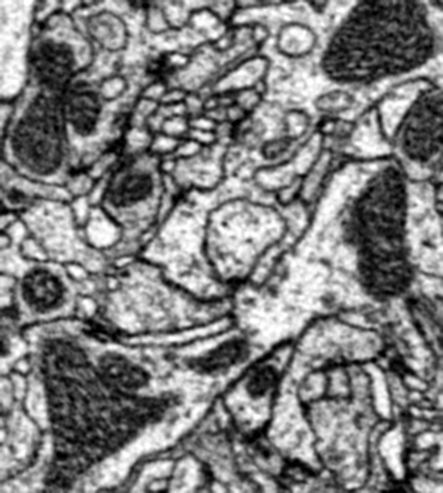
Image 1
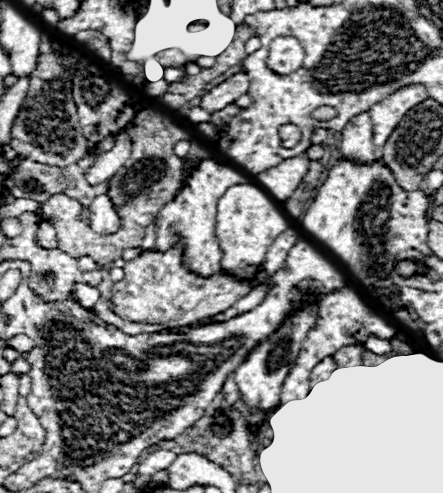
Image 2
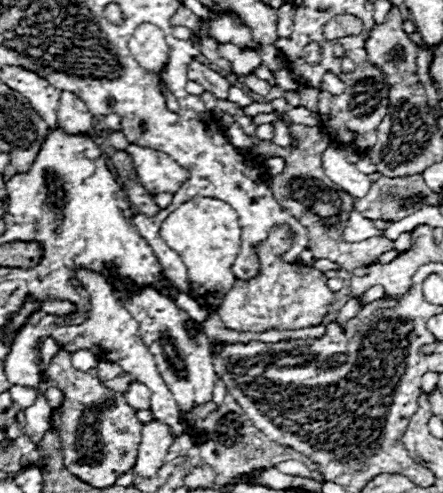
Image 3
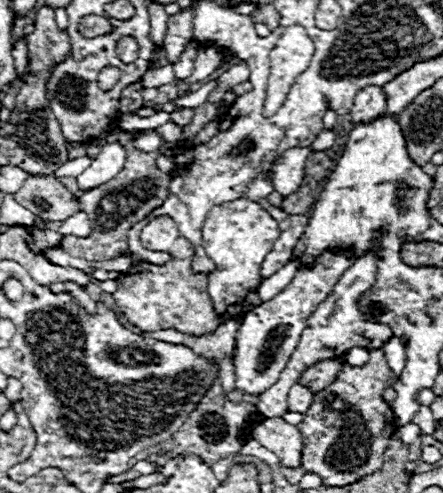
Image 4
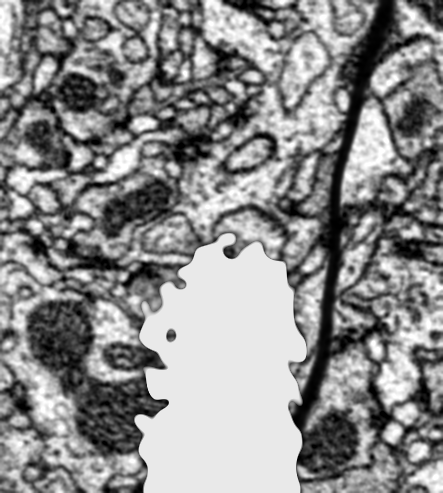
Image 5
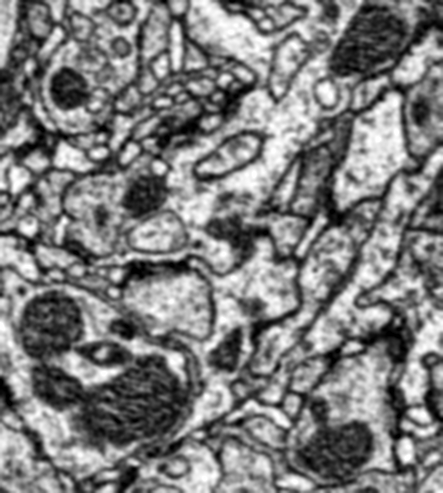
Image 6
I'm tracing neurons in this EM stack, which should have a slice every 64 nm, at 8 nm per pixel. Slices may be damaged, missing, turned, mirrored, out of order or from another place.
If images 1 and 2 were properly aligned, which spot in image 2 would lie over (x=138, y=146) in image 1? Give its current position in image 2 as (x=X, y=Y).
(x=153, y=127)

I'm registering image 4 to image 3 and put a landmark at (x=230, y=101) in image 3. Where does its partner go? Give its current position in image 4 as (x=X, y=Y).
(x=212, y=101)

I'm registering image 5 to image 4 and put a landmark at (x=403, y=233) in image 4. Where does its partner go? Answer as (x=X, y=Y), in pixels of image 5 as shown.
(x=389, y=229)

